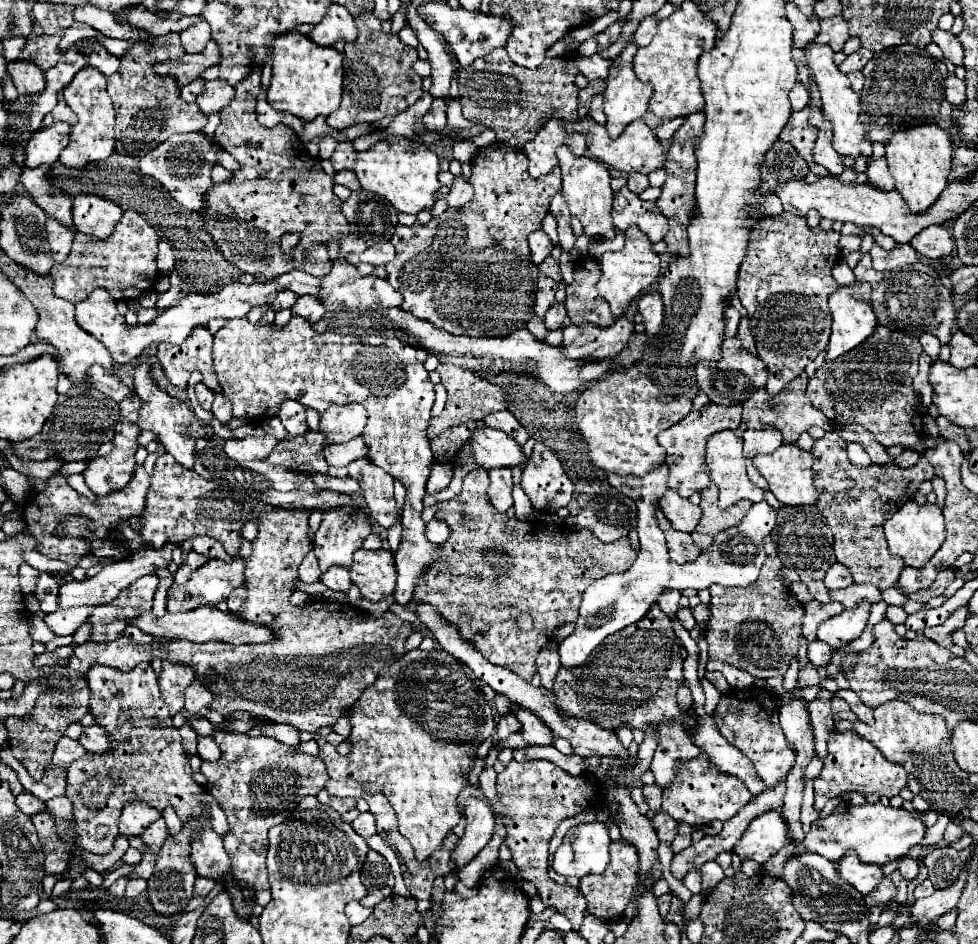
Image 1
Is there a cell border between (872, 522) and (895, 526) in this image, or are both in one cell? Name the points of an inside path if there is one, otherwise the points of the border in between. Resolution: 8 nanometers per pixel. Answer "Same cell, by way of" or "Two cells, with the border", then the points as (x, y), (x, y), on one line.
Two cells, with the border (905, 566), (901, 557), (893, 556), (889, 552), (883, 524), (904, 503), (913, 500)

